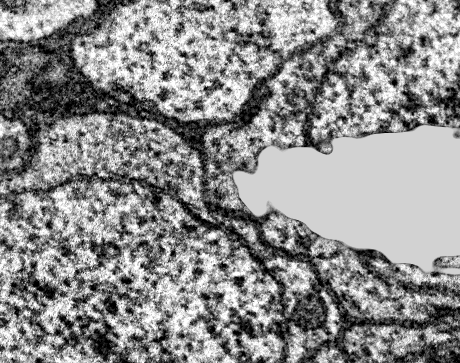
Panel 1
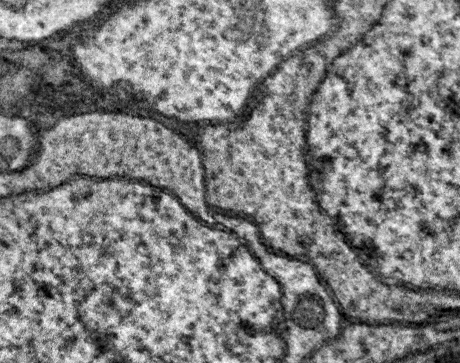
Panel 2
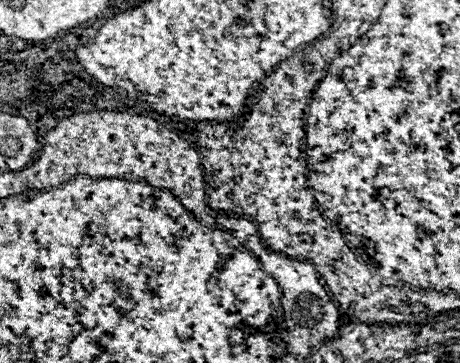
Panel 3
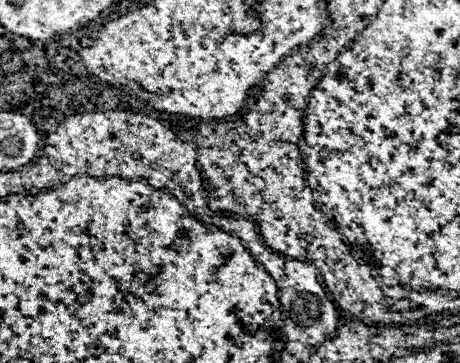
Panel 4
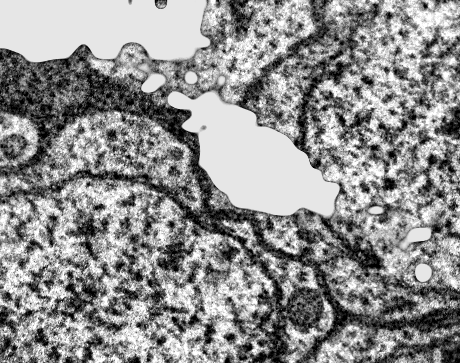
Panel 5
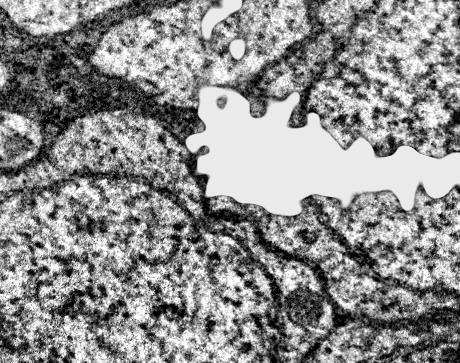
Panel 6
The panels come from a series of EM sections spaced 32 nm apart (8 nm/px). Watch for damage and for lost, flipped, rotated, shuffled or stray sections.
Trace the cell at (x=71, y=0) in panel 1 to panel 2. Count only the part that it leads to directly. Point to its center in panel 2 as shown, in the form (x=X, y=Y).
(x=21, y=6)

